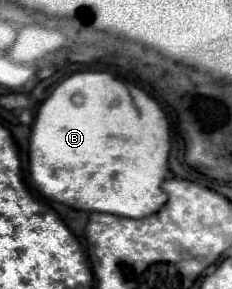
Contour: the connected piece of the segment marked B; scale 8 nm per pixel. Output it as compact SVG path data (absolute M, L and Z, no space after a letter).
M87 70L87 72L75 72L69 78L65 78L49 94L49 98L39 106L37 118L35 118L33 128L31 128L31 138L29 138L29 172L31 172L33 186L49 200L55 200L55 202L61 202L61 204L67 204L75 210L85 210L85 212L107 212L107 214L125 216L125 218L147 218L151 214L157 214L169 200L167 192L161 186L165 182L167 172L169 172L169 152L171 152L171 128L169 128L169 120L167 120L163 108L153 98L145 96L145 110L139 110L133 104L133 98L121 80L117 80L109 72Z

